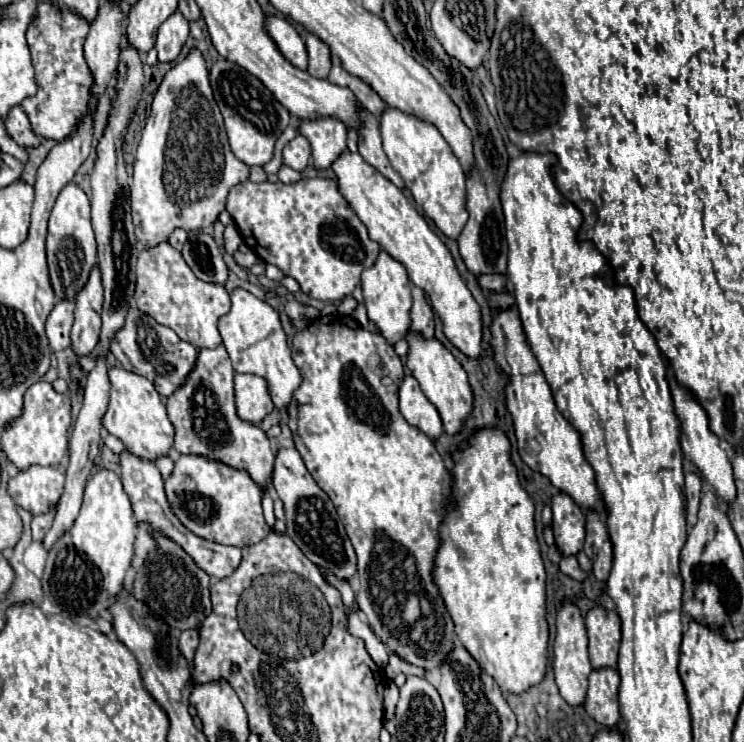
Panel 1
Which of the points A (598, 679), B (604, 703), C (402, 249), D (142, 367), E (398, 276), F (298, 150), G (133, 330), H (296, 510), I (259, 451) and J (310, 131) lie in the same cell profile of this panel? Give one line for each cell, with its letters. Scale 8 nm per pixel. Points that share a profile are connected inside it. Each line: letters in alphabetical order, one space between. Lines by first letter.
A B
C
D G
E
F
H
I
J

